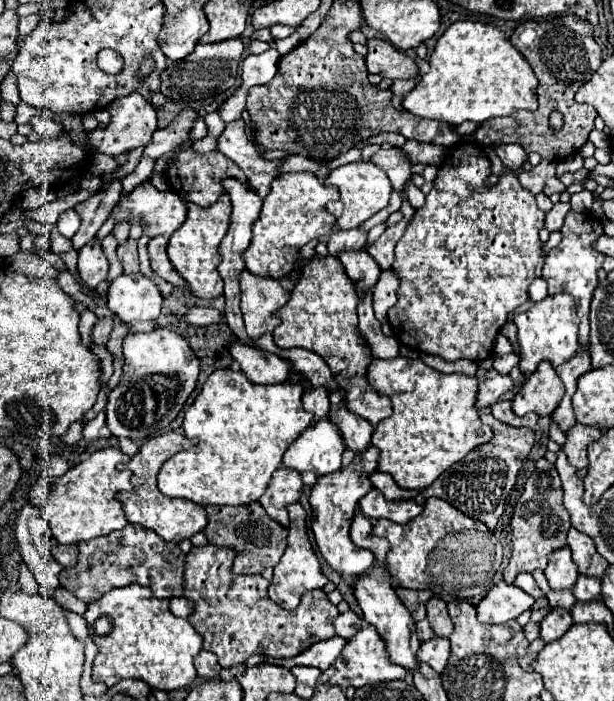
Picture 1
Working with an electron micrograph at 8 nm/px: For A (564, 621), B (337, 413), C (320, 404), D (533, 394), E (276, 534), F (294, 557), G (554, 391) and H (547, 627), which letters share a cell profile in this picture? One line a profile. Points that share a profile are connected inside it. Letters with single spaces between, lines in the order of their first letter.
A H
B
C
D G
E
F

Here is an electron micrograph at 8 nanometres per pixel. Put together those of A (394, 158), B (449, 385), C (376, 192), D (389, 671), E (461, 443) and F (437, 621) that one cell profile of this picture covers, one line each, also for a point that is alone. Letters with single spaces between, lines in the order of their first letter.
A
B E
C
D
F

